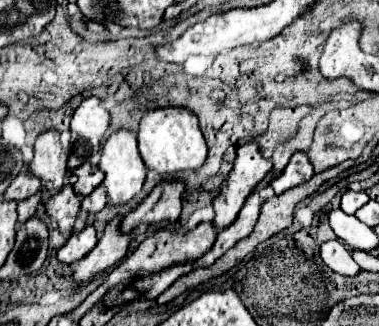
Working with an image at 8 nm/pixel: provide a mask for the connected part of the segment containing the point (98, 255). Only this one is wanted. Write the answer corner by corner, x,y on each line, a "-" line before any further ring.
121,217
111,219
105,225
105,231
103,231
103,237
99,239
99,243
93,247
93,251
89,251
87,257
83,257
77,263
77,269
71,277
75,281
87,283
97,273
103,273
107,267
115,265
117,261
121,261
127,255
131,239
133,239
133,233
121,231

